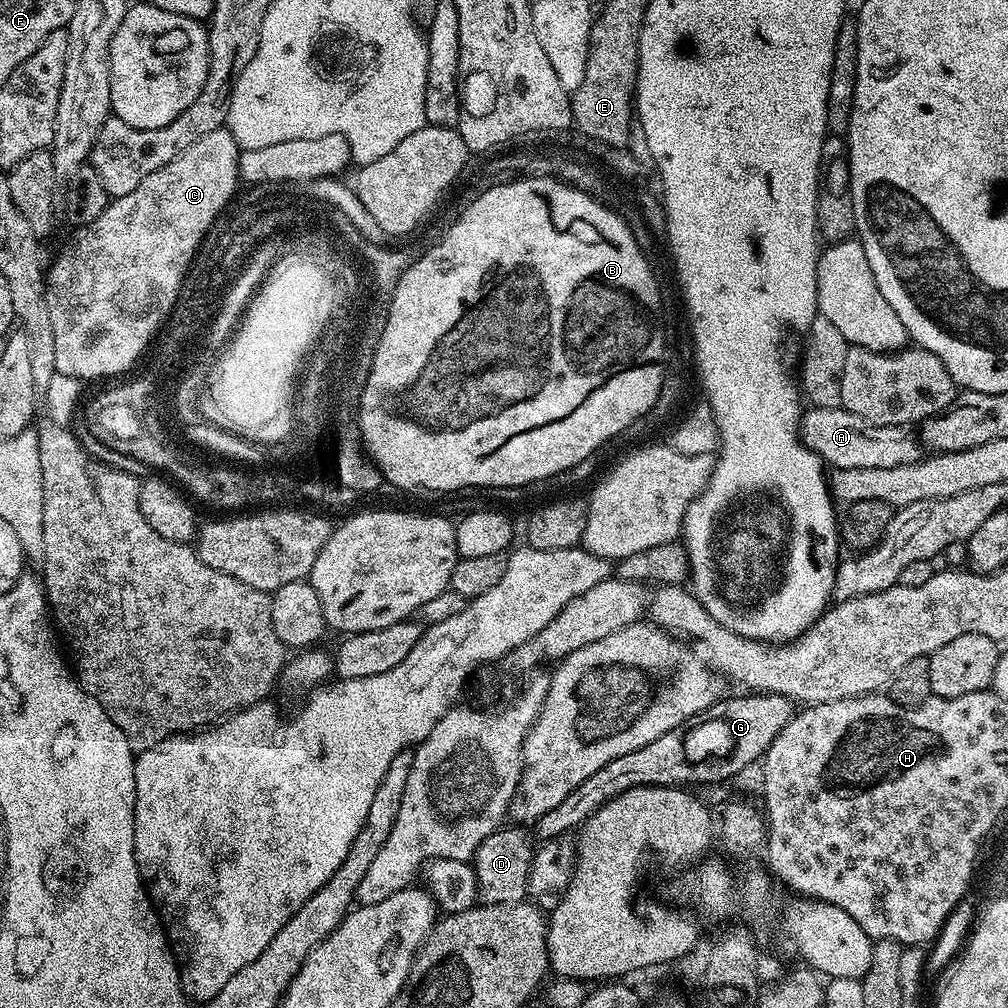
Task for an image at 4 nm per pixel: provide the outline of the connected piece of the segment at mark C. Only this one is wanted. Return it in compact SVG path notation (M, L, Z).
M227 127L214 130L214 134L206 134L206 138L198 138L198 142L194 142L194 146L190 146L185 152L178 154L178 158L174 158L174 162L166 162L166 166L154 170L154 174L146 174L146 178L142 178L142 182L138 182L138 186L134 186L134 190L130 190L130 194L109 199L106 210L102 210L102 214L98 214L98 218L94 218L94 222L75 229L76 233L73 234L72 241L57 254L53 264L51 261L46 272L50 323L54 325L54 362L57 373L73 376L74 379L81 382L88 382L88 380L100 382L104 380L100 372L108 372L112 378L120 378L125 375L120 371L120 368L128 372L124 364L135 365L139 361L138 358L147 350L152 335L154 335L154 340L157 333L161 331L162 325L171 316L172 309L180 297L180 289L184 287L184 279L192 266L196 253L200 251L200 244L203 242L204 236L207 235L224 209L233 203L234 197L237 195L236 184L241 183L241 151L240 145L236 143Z

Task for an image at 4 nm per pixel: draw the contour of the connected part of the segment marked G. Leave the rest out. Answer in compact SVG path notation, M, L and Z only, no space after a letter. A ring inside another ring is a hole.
M747 694L721 698L707 712L693 716L689 723L662 734L662 738L654 738L650 746L622 754L622 758L614 758L602 770L590 774L578 790L566 794L554 810L546 810L546 814L534 821L537 841L559 840L563 832L579 829L610 798L631 788L651 784L656 788L720 784L750 767L755 760L757 763L793 715L794 704L787 696Z

